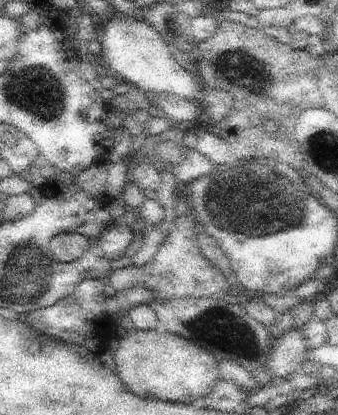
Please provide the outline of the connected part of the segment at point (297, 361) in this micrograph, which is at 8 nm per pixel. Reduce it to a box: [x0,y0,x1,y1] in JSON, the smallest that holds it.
[266,324,308,378]

